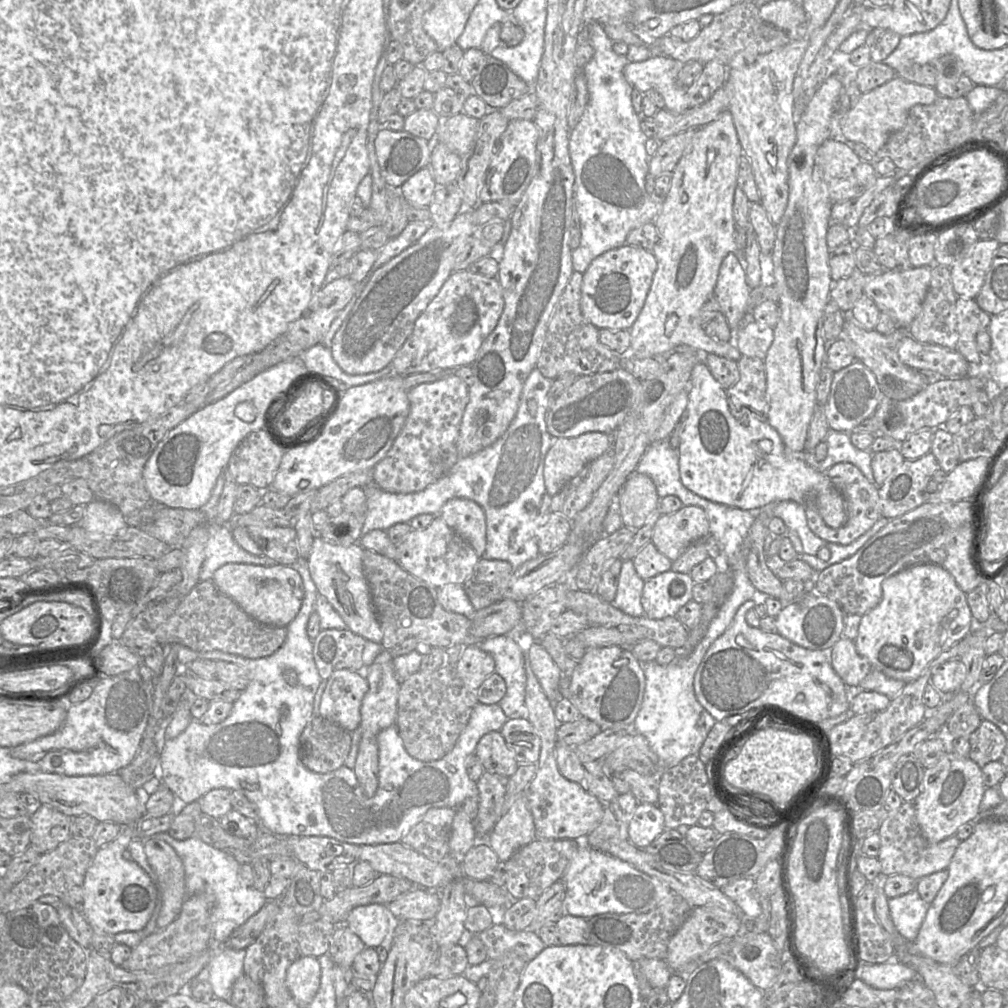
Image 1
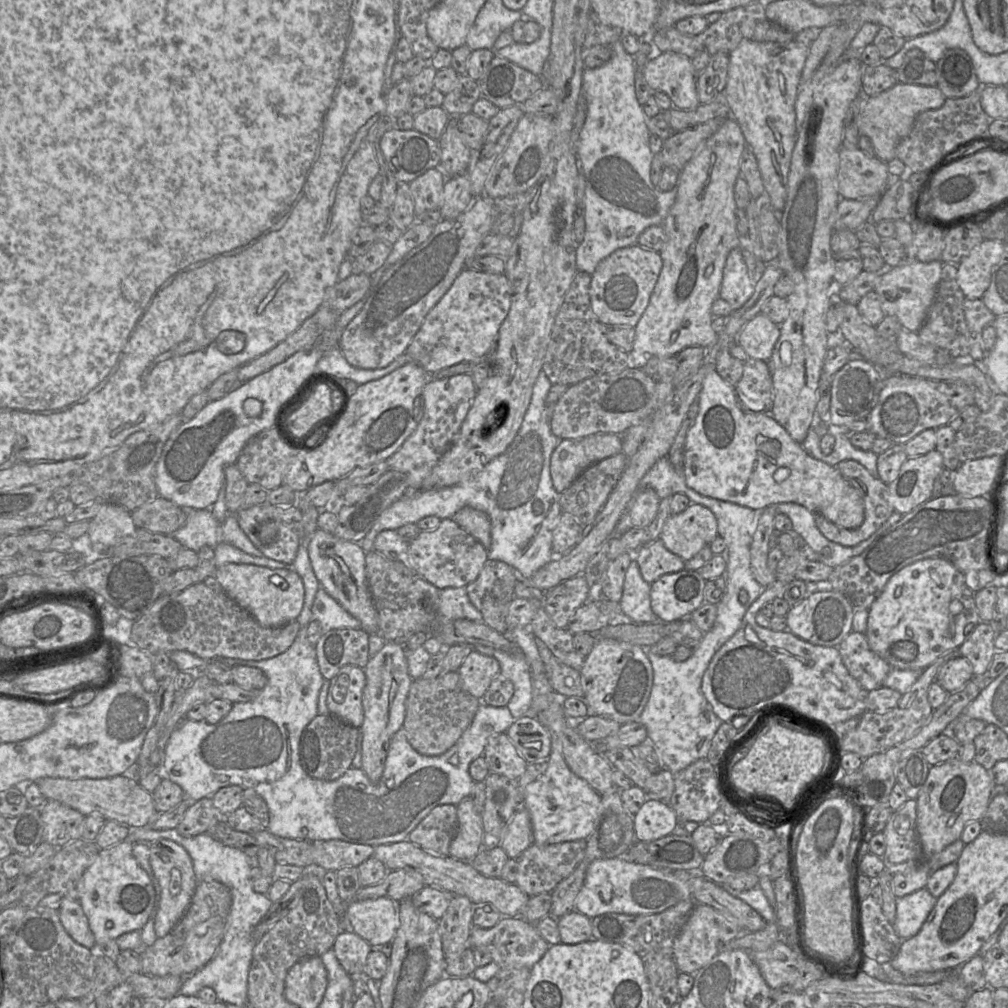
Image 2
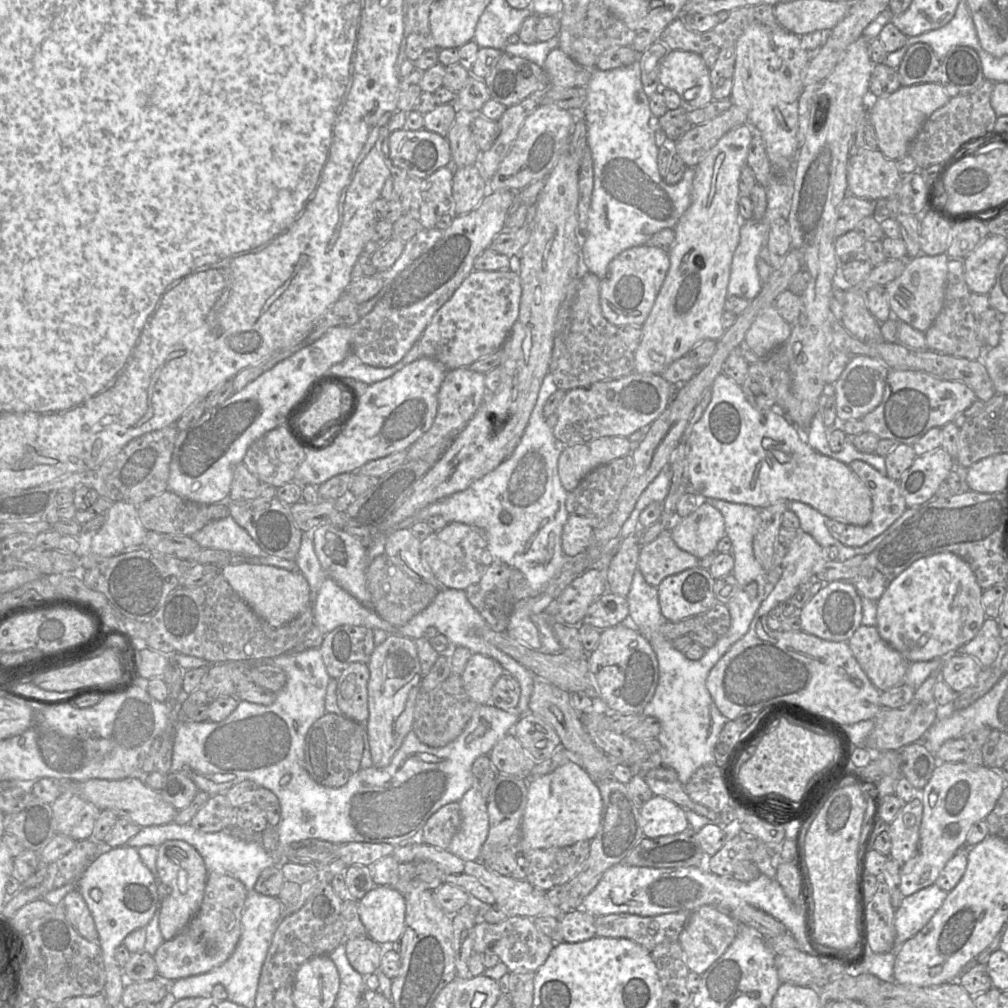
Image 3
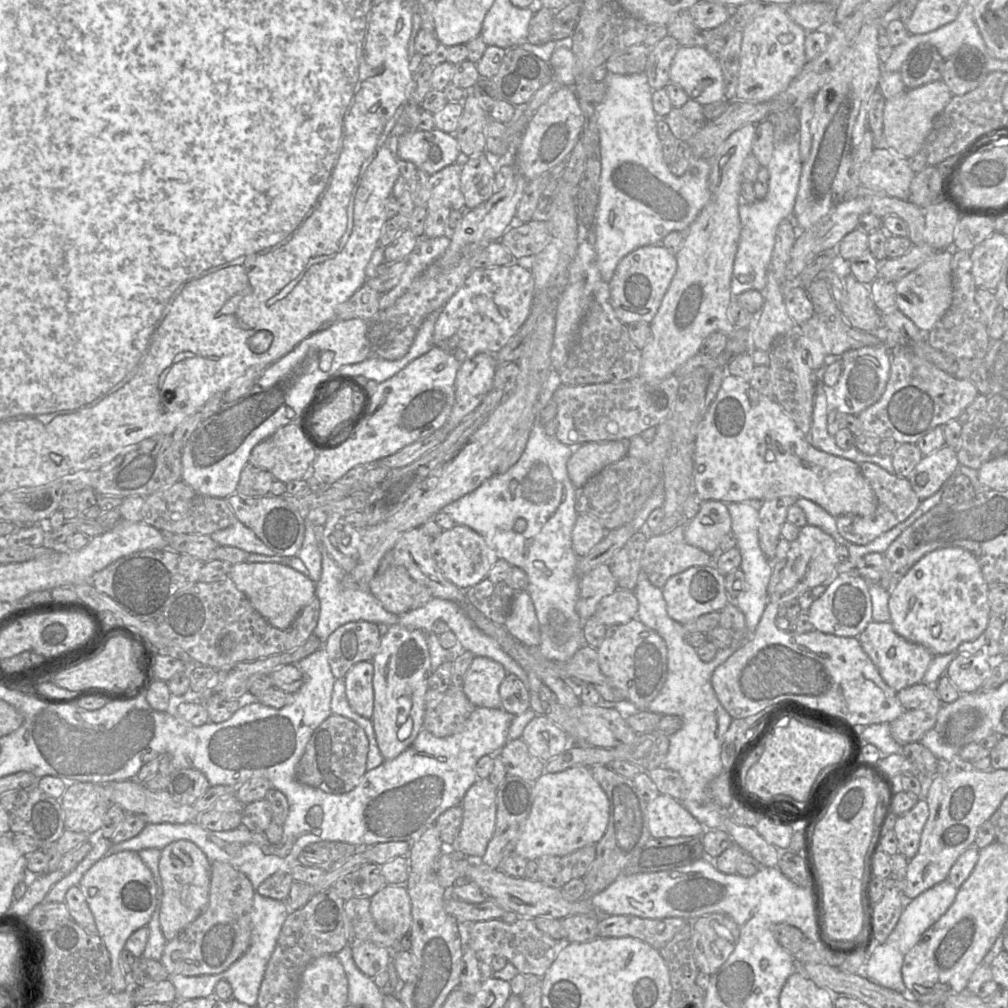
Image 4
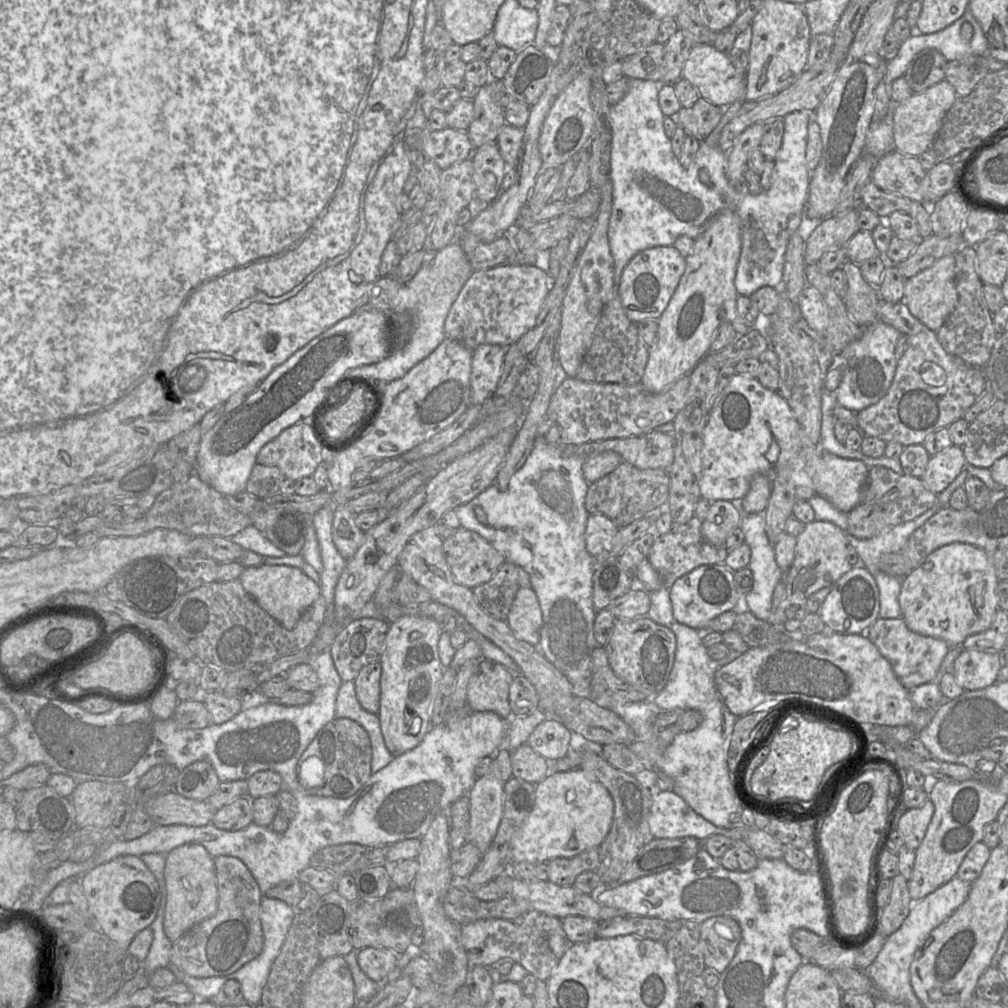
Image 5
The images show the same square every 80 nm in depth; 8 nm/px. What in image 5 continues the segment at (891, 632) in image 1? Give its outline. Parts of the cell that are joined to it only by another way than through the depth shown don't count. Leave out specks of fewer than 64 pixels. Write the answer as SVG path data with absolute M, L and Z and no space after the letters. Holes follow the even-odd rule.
M960 542L942 546L902 579L902 618L915 633L941 639L950 647L961 647L967 637L990 628L998 610L998 583L995 568L982 549Z

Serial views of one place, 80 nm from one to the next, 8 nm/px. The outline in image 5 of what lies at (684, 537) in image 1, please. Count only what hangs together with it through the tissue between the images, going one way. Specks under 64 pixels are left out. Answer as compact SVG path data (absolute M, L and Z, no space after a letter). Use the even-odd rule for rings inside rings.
M728 500L712 501L706 518L702 520L703 539L714 546L724 546L727 536L739 527L742 516L743 512L737 503Z

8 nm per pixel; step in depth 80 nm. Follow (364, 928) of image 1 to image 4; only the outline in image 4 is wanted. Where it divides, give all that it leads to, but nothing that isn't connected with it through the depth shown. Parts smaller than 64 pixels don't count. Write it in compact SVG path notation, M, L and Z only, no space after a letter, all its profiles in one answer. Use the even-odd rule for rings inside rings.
M385 885L370 897L374 922L393 939L409 934L412 925L411 902L404 885Z

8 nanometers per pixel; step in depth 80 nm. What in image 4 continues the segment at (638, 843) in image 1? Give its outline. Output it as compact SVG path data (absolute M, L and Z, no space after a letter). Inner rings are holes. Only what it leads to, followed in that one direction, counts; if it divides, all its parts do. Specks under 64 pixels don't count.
M659 794L647 803L647 821L653 838L702 836L704 826L680 801L667 794Z

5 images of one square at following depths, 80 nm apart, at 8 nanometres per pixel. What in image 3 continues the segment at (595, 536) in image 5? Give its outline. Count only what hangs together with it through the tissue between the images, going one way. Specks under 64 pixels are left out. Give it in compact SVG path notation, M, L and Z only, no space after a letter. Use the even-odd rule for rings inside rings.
M569 514L562 530L562 549L568 557L584 552L591 544L594 528L589 520L577 514Z

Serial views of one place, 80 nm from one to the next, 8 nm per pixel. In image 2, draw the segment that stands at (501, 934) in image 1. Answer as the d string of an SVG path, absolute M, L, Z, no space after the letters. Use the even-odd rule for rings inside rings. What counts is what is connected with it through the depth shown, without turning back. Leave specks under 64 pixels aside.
M519 916L503 917L490 928L472 926L469 947L485 946L490 952L493 962L500 968L528 967L532 968L546 953L549 943L539 934L535 924L529 923Z

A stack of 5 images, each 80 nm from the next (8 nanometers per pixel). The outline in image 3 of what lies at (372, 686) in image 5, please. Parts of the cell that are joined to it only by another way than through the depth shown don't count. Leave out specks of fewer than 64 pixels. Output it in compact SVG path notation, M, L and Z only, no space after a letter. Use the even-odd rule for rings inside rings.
M361 662L350 664L337 679L337 705L343 715L357 723L365 723L368 711L368 665Z

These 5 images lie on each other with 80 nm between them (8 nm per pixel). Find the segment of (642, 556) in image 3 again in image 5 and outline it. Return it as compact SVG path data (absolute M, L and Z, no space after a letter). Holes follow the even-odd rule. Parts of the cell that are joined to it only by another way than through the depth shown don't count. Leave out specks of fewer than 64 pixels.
M694 516L687 523L674 526L667 534L656 535L647 559L659 574L665 589L670 589L678 578L701 565L724 563L728 550L704 540L701 526L702 520Z

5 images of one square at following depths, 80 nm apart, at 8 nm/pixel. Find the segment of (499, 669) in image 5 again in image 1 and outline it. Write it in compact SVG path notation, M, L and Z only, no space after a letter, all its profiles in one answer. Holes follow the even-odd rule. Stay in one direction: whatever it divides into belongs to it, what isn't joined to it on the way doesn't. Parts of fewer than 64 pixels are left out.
M471 644L464 647L455 667L464 684L476 691L495 672L495 660L490 653Z

